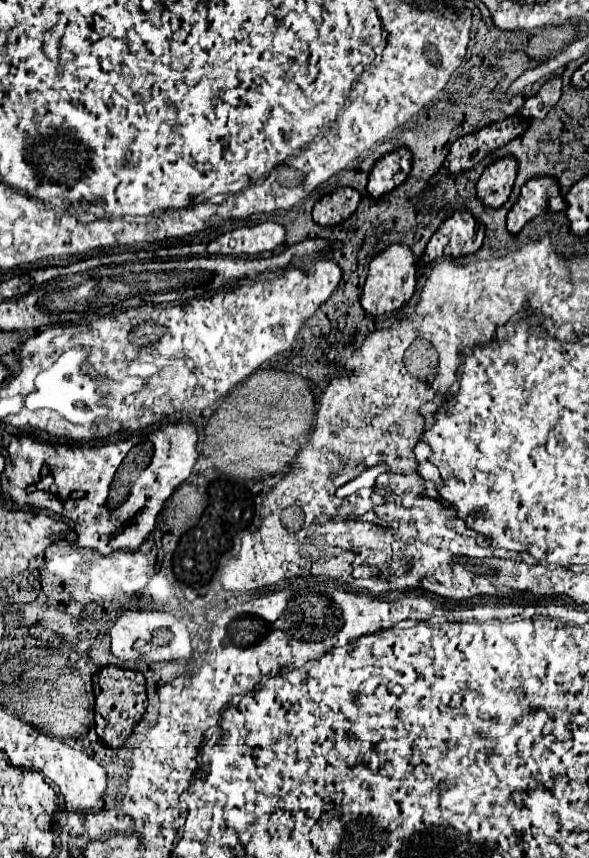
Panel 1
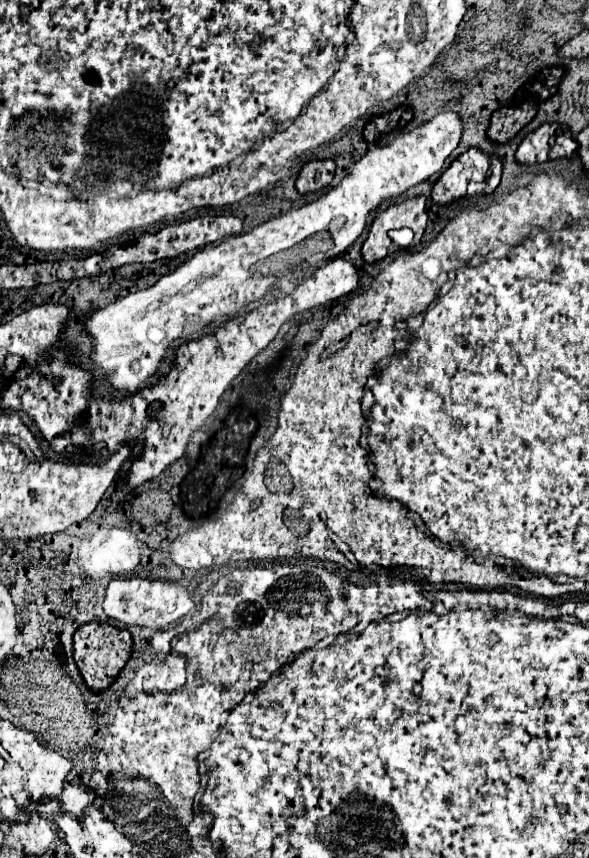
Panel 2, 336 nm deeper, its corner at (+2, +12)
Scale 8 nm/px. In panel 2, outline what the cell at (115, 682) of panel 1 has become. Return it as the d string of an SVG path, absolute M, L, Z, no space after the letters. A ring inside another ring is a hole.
M88 622L74 632L74 660L84 682L94 692L104 690L114 682L114 678L120 674L120 670L128 662L130 652L132 652L130 632L110 626L106 622Z

